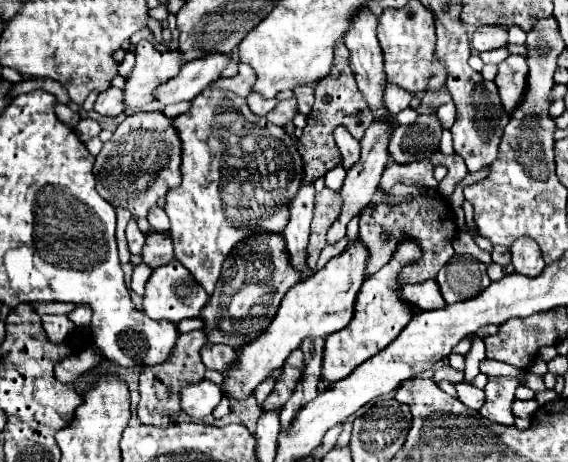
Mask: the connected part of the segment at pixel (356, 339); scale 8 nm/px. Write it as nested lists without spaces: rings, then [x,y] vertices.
[[[404,241],[398,245],[398,251],[392,257],[392,261],[364,281],[364,287],[360,289],[360,295],[356,299],[356,315],[350,321],[350,325],[326,337],[324,367],[322,367],[322,381],[326,385],[344,379],[366,359],[388,347],[398,337],[398,333],[406,327],[406,323],[412,319],[410,305],[400,299],[400,291],[396,283],[400,269],[418,259],[420,259],[420,247],[414,241]]]

